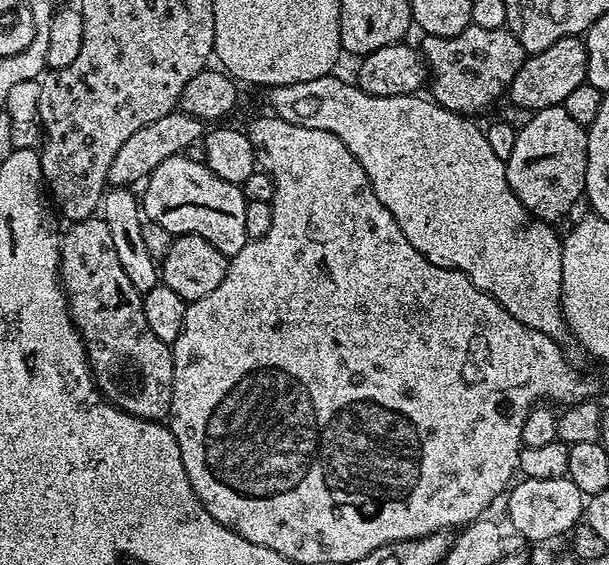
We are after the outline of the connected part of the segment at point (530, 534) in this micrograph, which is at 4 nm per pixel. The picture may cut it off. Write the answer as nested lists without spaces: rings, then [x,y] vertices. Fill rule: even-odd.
[[[566,477],[520,478],[506,492],[506,499],[507,519],[511,522],[512,529],[531,543],[547,543],[550,539],[561,538],[562,535],[563,538],[570,536],[571,530],[583,519],[584,493]]]

